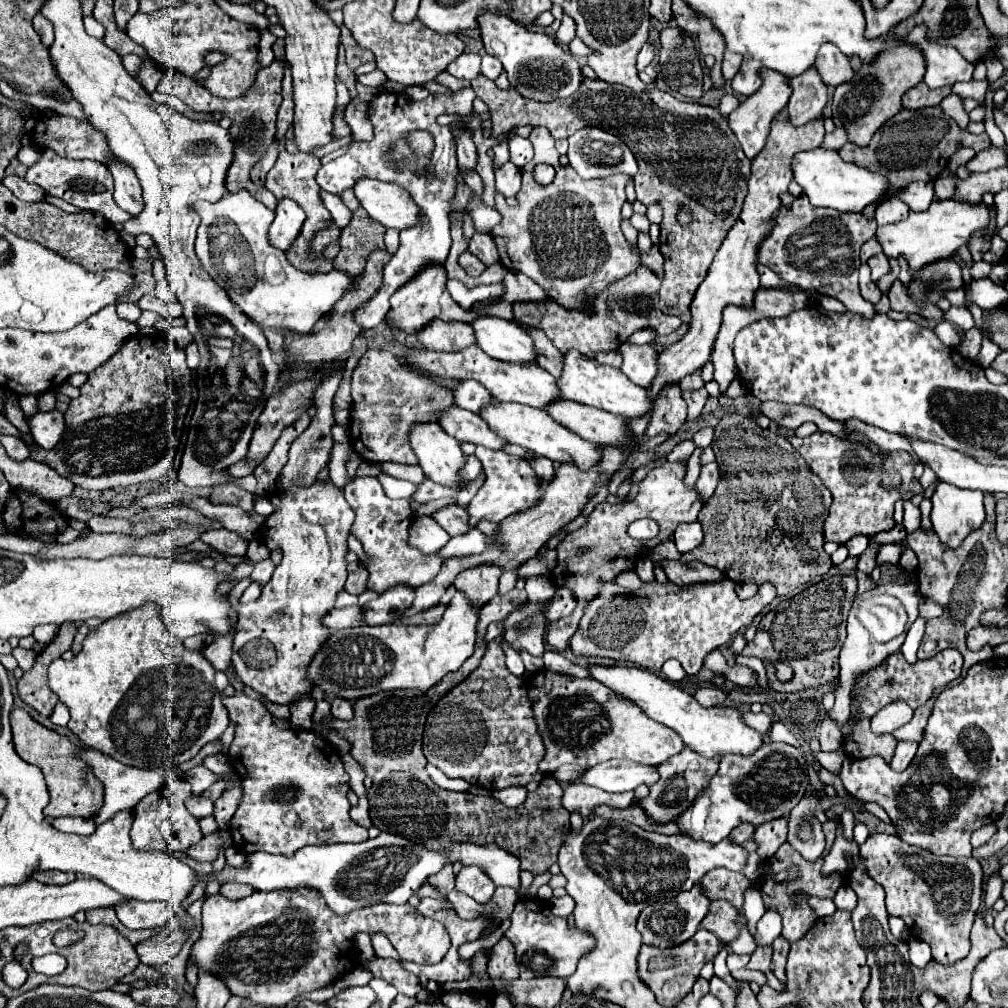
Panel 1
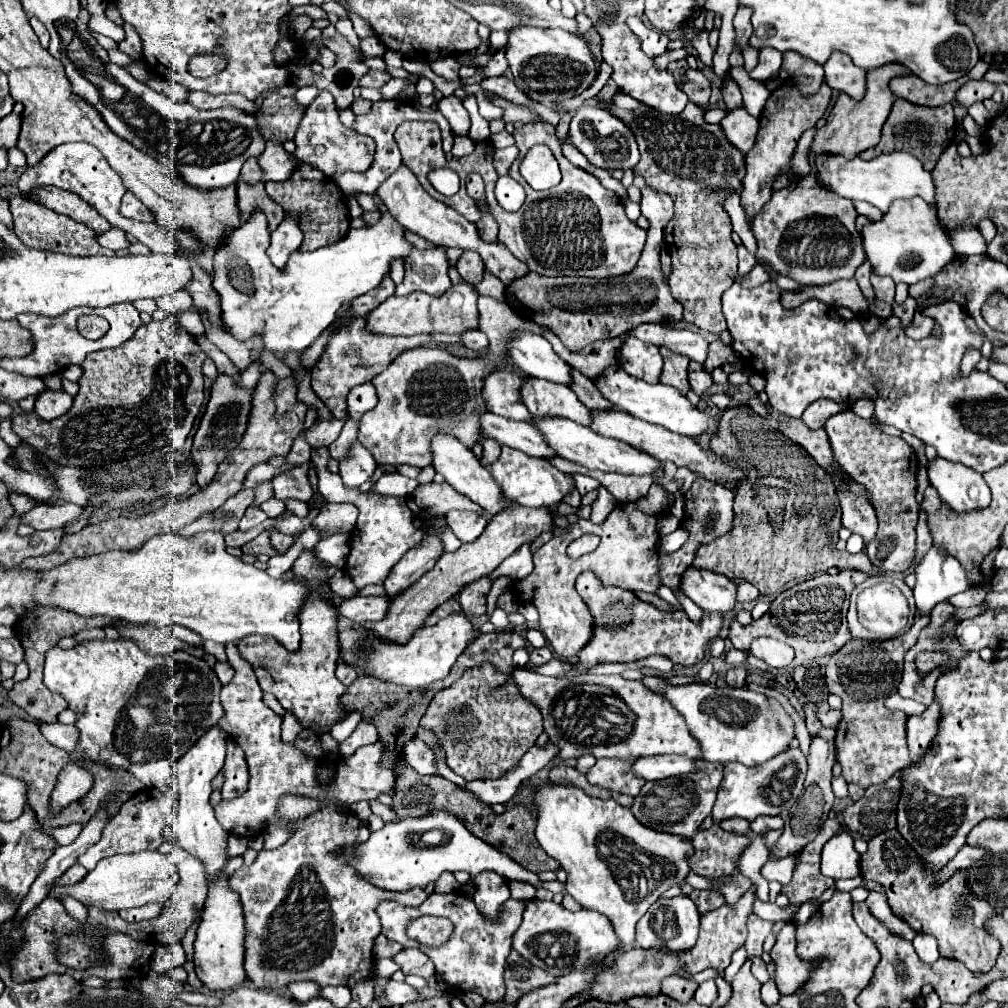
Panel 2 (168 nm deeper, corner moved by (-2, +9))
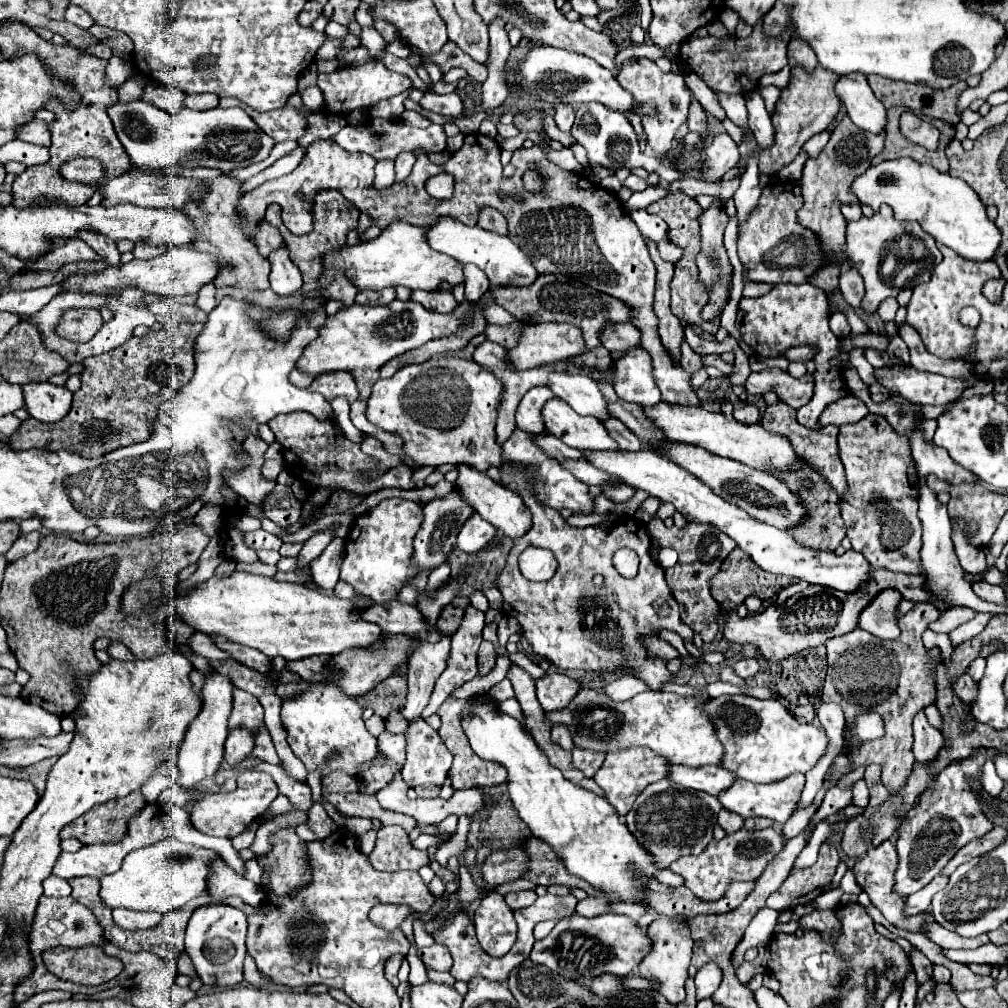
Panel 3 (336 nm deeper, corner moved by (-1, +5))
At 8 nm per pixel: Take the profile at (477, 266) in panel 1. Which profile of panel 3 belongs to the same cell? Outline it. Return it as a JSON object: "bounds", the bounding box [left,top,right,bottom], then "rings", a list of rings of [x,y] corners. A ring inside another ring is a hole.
{"bounds":[464,264,490,304],"rings":[[[466,264],[466,266],[464,266],[464,276],[466,276],[466,282],[464,282],[464,286],[466,286],[466,300],[474,304],[474,302],[480,300],[482,294],[488,292],[490,280],[488,280],[488,276],[484,276],[484,272],[482,272],[480,268],[476,268],[474,264]]]}

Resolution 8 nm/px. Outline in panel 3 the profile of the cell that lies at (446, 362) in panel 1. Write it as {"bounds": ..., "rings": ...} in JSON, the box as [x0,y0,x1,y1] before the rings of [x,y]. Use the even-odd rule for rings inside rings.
{"bounds":[542,398,618,452],"rings":[[[552,398],[544,404],[542,418],[546,422],[546,430],[570,448],[580,452],[618,450],[618,444],[608,436],[604,424],[596,422],[592,416],[578,416],[560,398]]]}

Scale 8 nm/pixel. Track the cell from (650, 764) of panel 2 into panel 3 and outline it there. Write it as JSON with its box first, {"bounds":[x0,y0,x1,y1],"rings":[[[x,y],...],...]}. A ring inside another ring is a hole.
{"bounds":[670,766,738,796],"rings":[[[674,766],[670,770],[670,780],[682,784],[684,788],[702,790],[712,796],[720,796],[724,788],[732,786],[732,780],[738,780],[722,766],[706,766],[706,768],[688,768],[688,766]]]}

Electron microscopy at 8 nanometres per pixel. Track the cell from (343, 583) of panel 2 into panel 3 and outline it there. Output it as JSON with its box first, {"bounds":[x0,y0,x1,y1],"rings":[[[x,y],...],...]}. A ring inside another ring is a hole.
{"bounds":[310,538,344,590],"rings":[[[336,538],[328,548],[310,564],[312,578],[318,588],[328,588],[332,590],[338,582],[338,570],[340,570],[340,558],[342,558],[342,548],[344,540]]]}

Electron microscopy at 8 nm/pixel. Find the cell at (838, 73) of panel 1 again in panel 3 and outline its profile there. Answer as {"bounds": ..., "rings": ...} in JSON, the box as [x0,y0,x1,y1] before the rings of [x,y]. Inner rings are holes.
{"bounds":[836,74,886,134],"rings":[[[864,74],[842,76],[836,84],[836,94],[848,110],[848,118],[862,130],[880,134],[886,128],[886,108],[876,100]]]}

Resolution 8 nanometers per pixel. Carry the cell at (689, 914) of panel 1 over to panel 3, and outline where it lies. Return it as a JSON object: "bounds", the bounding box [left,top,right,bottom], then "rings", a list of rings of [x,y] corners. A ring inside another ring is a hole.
{"bounds":[638,916,692,1002],"rings":[[[660,916],[656,922],[650,924],[648,928],[650,938],[654,940],[652,952],[640,962],[638,974],[650,982],[650,986],[660,992],[668,1002],[682,1002],[684,1000],[684,982],[688,978],[688,964],[692,958],[692,940],[690,940],[690,930],[686,922],[682,922],[680,916],[676,918],[666,918]]]}

